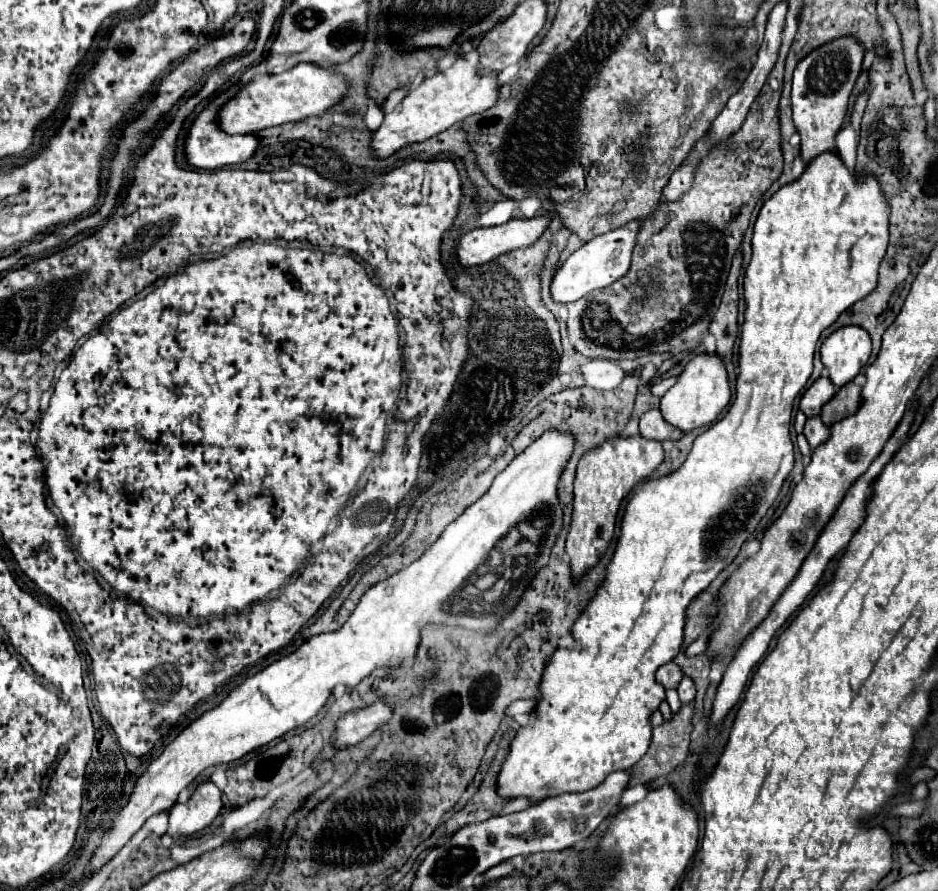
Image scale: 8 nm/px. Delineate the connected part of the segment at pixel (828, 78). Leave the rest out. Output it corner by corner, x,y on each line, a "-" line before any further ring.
839,38
835,42
829,42
827,46
813,50
797,64
793,74
791,108
795,128
801,134
801,160
805,166
823,152
837,152
835,136
845,120
851,90
857,76
861,74
861,62
861,44
853,38

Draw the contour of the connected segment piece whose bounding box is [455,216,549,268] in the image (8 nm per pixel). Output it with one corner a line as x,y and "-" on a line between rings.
535,216
535,218
513,218
501,226
475,228
457,240
457,250
455,250
457,262
459,262
459,266
465,266
465,268
481,266
481,264
487,264
487,262
499,258
505,252
515,250
515,248
531,246
545,232
547,224
549,224
549,220
545,216

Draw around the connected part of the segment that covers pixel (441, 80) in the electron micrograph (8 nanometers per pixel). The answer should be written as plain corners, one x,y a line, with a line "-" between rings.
471,48
451,68
437,72
433,78
427,78
417,88
409,90
407,96
397,104
397,108
385,114
383,124
373,132
373,138
371,138
373,158
379,158
379,160
389,158
391,154
395,154
407,144
423,142
451,128
453,124
465,120
467,116
481,114
487,108
491,108
497,102
497,94
499,94
497,74
479,76
477,70
479,70
479,56
477,56
477,50

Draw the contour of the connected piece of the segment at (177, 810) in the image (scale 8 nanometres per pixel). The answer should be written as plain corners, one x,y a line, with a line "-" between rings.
211,782
199,784
187,804
175,804
169,810
169,836
189,836
203,828
207,828
219,810
223,808
221,802
223,792

